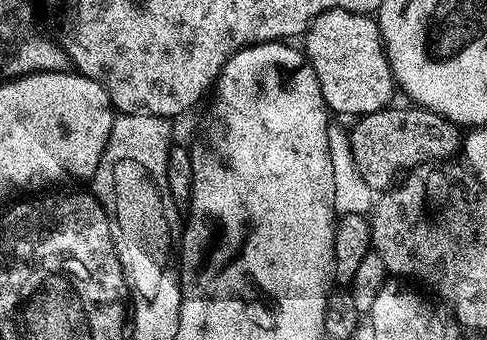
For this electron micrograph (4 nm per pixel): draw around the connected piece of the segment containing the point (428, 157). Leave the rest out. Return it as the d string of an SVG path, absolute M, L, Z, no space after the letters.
M391 106L367 116L359 116L353 121L354 129L349 129L352 162L368 186L385 190L395 183L396 178L432 160L448 160L460 148L460 128L445 116L429 112L426 108Z

